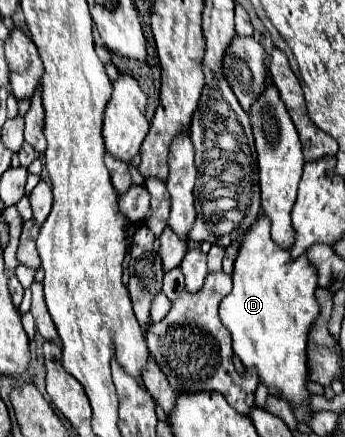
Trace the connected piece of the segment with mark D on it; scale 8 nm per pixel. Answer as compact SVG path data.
M261 213L243 235L235 265L233 289L219 305L219 317L233 335L233 351L245 367L257 367L259 377L271 389L271 395L281 391L281 397L295 407L297 421L307 421L313 411L303 403L311 393L305 389L307 379L307 333L317 319L319 305L315 299L317 271L307 255L291 259L287 249L281 249L269 233L269 217Z

